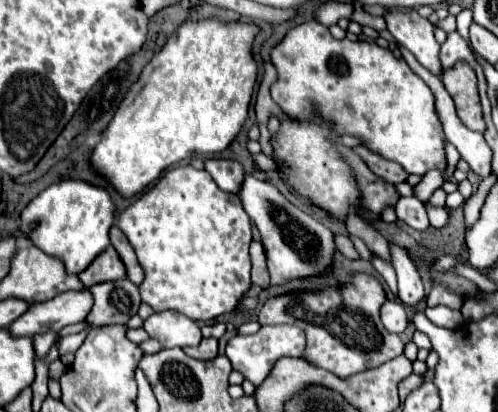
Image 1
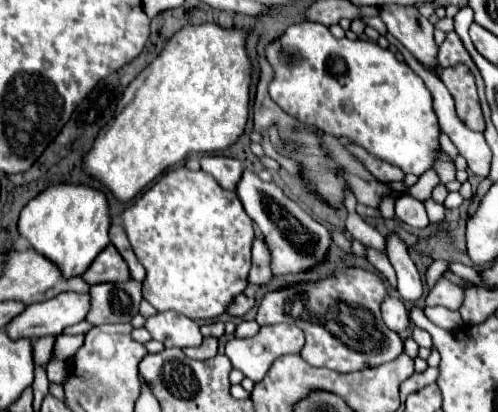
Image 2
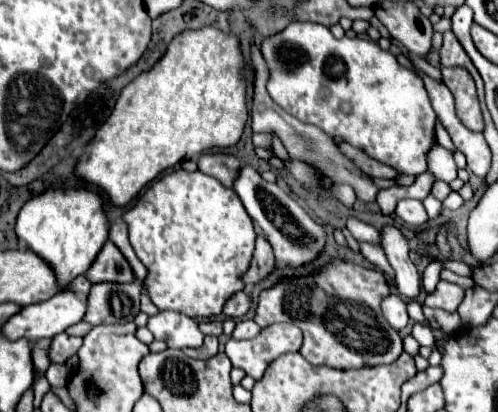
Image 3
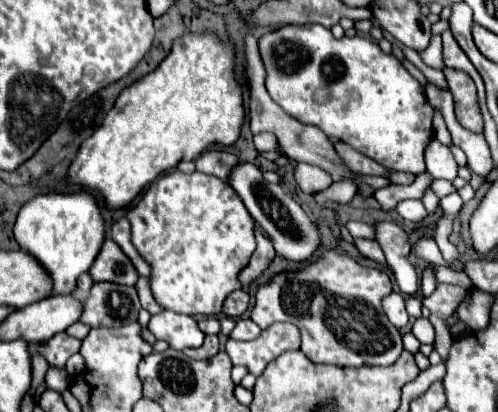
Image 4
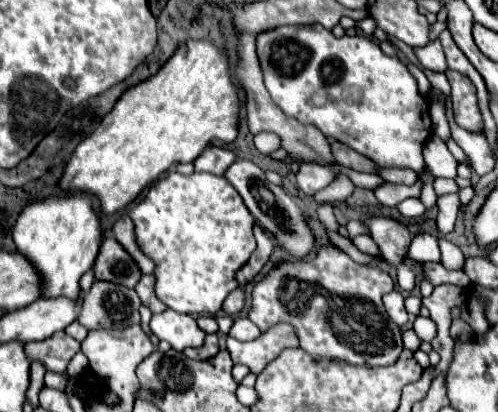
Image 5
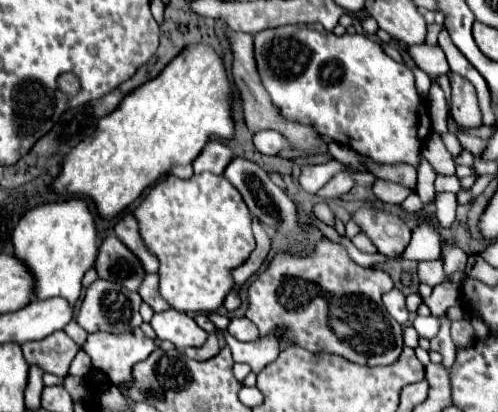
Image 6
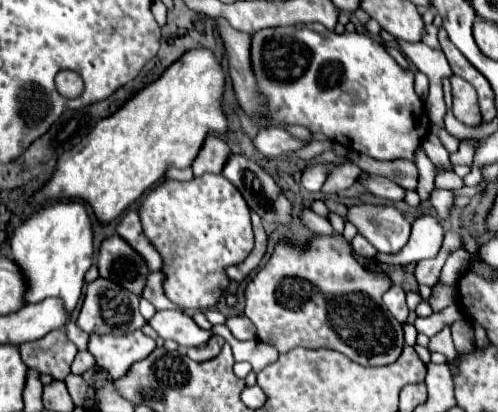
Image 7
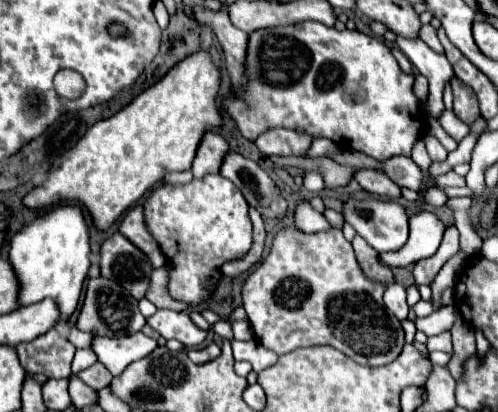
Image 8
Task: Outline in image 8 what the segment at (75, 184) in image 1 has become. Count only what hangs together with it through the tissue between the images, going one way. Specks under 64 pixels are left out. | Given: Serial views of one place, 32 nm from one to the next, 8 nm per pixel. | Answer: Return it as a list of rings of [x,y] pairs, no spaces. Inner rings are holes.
[[[58,204],[22,226],[12,238],[10,262],[14,264],[20,280],[20,306],[28,306],[50,296],[58,302],[62,320],[68,320],[78,306],[82,284],[90,268],[90,230],[82,208],[74,204]]]

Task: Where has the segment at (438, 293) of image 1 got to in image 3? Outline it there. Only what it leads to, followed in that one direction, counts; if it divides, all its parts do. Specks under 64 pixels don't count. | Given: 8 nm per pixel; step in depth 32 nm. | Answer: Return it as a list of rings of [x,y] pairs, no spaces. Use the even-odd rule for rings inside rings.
[[[440,280],[436,290],[426,296],[424,306],[442,308],[442,310],[458,310],[462,300],[464,300],[464,290],[460,286],[450,284],[446,280]]]

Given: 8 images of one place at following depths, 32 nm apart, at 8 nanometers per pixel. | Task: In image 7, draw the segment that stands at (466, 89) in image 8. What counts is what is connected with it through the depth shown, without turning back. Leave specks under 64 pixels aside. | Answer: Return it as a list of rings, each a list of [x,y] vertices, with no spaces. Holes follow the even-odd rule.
[[[456,74],[450,76],[450,82],[452,82],[452,98],[454,98],[452,112],[456,120],[460,120],[466,126],[478,126],[482,118],[480,118],[476,90],[472,88],[472,84],[468,84],[464,78]]]

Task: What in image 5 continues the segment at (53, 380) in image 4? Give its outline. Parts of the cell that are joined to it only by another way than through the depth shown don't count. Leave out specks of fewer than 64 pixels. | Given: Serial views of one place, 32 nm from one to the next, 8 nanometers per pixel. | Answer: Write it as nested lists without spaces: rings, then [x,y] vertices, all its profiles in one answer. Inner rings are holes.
[[[47,371],[44,376],[44,385],[46,387],[57,388],[65,390],[68,381],[67,373],[63,373],[62,376],[58,373]]]

